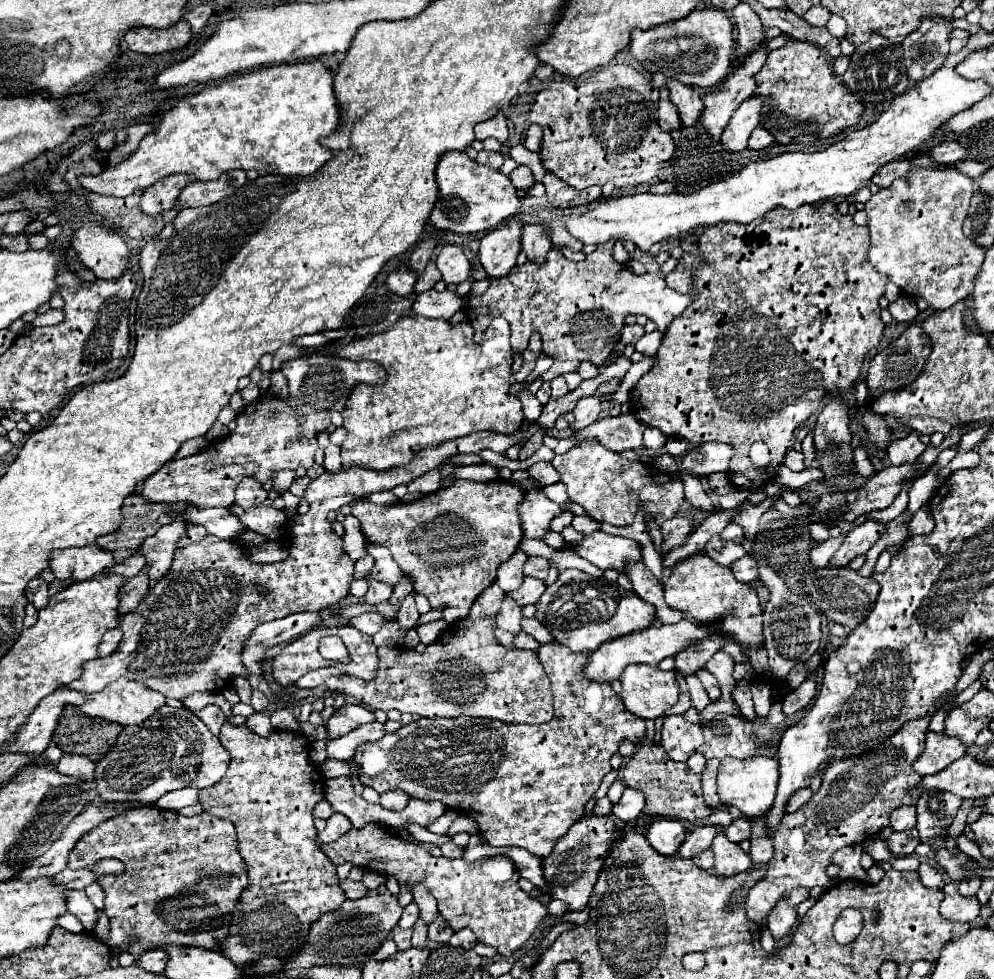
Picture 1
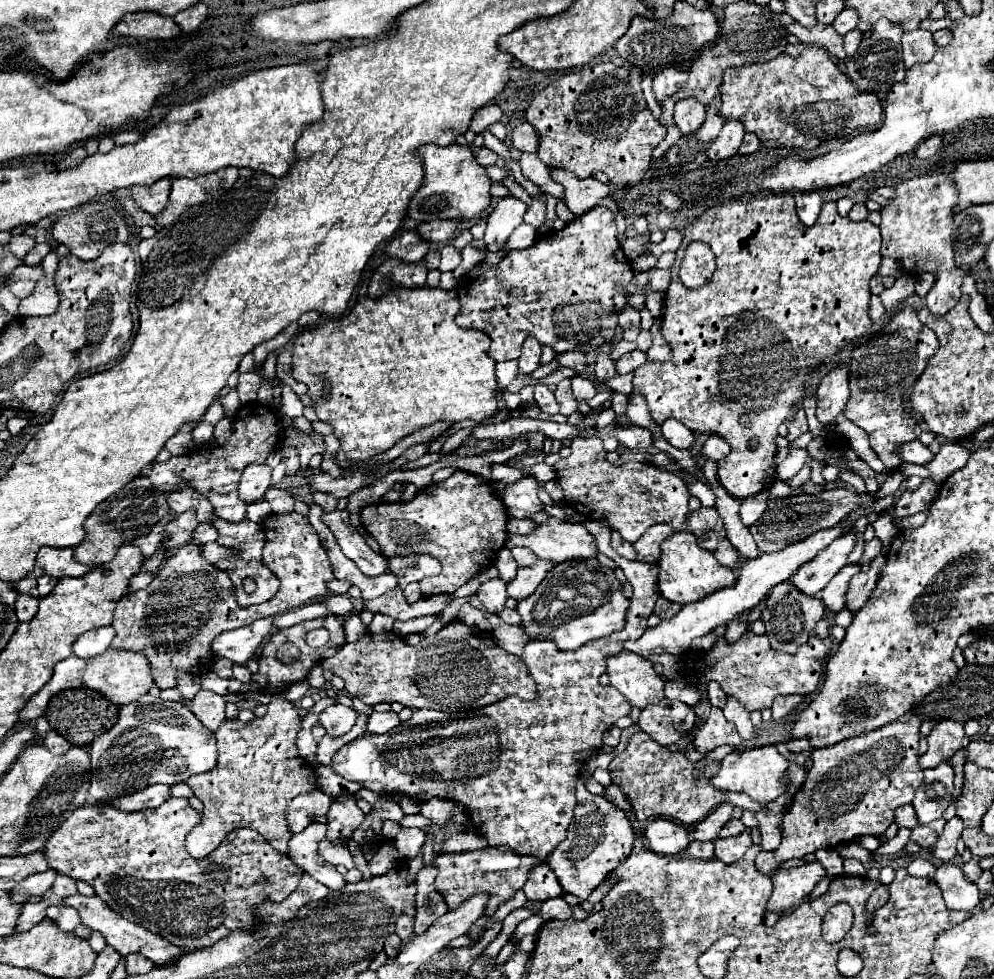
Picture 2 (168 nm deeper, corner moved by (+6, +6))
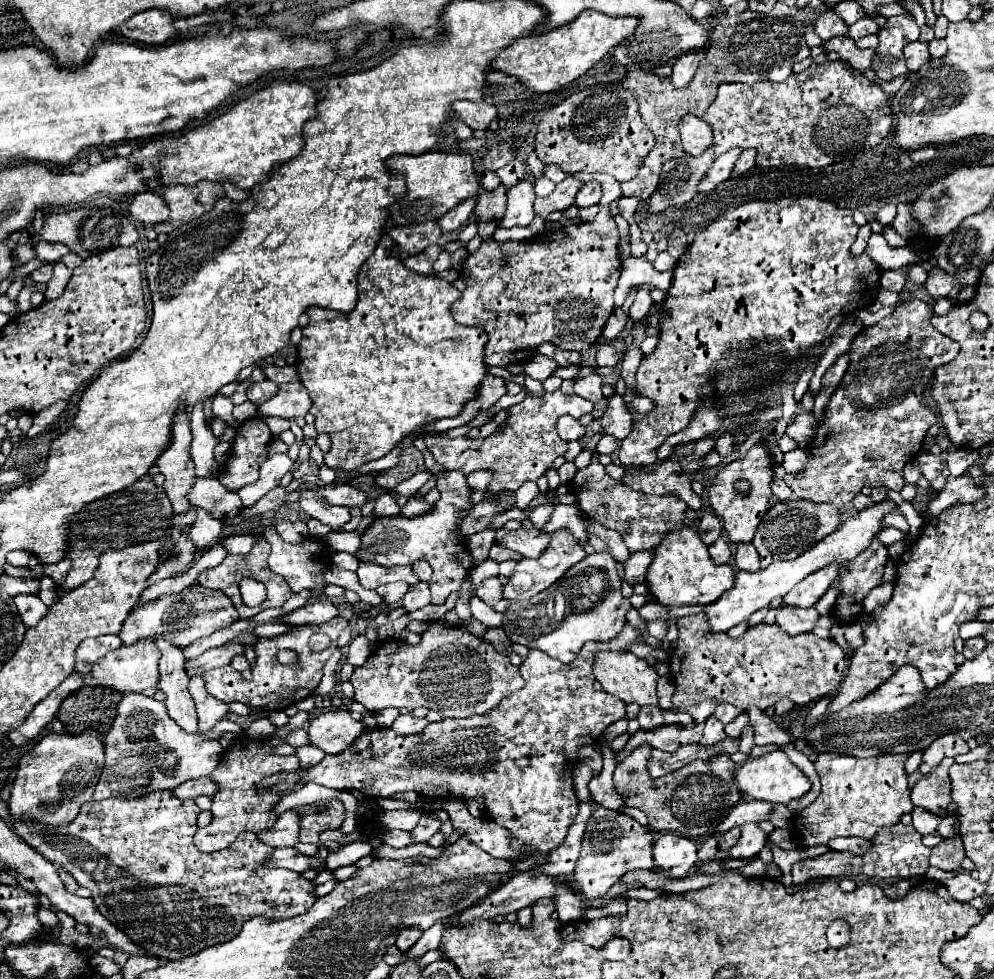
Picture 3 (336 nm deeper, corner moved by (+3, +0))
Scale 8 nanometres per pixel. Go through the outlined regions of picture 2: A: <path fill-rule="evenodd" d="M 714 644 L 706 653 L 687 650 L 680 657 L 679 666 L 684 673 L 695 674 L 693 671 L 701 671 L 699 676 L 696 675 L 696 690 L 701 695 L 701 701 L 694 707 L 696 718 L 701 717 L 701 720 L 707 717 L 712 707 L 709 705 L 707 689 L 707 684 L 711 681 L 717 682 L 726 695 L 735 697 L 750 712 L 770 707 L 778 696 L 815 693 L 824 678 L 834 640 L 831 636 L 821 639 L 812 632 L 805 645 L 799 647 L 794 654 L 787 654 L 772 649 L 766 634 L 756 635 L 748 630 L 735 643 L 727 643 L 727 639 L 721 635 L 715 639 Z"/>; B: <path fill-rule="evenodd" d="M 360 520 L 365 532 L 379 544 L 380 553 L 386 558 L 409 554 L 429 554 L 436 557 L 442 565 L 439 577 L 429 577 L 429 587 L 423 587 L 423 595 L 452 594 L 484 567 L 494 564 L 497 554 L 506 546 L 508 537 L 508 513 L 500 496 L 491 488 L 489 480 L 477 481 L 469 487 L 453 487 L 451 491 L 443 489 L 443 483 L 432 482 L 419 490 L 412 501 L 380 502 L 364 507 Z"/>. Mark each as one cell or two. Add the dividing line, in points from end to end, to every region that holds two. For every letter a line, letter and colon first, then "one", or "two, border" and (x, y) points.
A: one
B: one

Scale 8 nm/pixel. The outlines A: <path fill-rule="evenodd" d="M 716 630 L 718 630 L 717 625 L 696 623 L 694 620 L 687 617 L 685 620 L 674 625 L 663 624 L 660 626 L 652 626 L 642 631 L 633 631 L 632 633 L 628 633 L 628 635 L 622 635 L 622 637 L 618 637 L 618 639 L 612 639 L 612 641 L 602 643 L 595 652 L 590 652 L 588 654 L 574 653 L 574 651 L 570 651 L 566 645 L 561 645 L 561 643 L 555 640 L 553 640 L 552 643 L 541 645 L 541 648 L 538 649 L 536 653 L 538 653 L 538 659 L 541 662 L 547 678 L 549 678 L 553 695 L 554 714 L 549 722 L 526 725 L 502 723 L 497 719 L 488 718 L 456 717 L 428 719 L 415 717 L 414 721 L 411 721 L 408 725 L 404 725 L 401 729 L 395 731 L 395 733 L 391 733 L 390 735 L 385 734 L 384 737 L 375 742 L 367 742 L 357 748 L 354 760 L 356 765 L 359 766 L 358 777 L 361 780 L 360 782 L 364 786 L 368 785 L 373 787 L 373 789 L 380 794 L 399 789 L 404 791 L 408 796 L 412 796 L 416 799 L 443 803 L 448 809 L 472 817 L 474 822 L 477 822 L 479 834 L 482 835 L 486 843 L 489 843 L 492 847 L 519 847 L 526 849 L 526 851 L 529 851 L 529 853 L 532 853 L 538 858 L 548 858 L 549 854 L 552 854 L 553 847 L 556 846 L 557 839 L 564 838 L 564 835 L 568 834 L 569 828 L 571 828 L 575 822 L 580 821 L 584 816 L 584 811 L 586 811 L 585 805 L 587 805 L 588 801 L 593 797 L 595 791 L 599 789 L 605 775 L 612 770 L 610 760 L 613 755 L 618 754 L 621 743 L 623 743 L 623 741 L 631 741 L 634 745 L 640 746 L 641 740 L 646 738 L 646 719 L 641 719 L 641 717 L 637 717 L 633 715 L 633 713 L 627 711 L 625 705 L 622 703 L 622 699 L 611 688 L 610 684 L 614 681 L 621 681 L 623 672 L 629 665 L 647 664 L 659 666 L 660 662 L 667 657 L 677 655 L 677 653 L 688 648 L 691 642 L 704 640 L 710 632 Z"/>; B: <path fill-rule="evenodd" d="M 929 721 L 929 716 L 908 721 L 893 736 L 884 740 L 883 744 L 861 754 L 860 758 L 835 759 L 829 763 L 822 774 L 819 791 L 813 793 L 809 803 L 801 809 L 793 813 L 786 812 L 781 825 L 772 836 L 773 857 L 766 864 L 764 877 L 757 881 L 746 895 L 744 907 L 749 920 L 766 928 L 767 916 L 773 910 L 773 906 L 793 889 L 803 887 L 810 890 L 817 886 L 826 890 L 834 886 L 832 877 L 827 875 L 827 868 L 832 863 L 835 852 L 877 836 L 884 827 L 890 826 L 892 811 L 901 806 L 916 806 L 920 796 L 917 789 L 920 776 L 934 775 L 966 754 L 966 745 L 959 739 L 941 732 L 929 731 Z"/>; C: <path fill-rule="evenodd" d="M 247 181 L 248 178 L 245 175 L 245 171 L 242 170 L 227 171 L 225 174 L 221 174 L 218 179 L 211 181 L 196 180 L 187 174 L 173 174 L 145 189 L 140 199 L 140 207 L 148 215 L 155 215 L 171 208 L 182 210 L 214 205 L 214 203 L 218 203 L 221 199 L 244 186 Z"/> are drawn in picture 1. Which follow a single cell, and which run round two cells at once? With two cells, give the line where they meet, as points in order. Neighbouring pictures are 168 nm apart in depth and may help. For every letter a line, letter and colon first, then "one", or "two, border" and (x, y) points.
A: two, border (588, 654), (582, 666), (583, 674), (591, 680), (607, 682), (609, 684)
B: two, border (927, 729), (923, 749), (912, 763), (912, 768), (920, 775)
C: two, border (192, 178), (176, 197), (174, 207)

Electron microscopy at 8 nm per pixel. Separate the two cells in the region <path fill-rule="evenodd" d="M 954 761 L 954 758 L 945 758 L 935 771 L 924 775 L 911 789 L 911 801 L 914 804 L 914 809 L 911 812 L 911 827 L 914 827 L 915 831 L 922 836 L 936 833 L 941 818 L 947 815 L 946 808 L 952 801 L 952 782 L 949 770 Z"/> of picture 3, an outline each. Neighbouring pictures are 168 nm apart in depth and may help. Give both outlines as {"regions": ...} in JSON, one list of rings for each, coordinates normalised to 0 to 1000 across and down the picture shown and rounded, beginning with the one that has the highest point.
{"regions":[[[[951,774],[941,788],[933,790],[916,806],[916,818],[920,823],[937,832],[951,835],[952,825],[958,818],[958,799],[955,787],[960,774]]],[[[922,823],[918,826],[916,831],[916,845],[920,845],[921,849],[923,849],[926,853],[929,854],[942,851],[947,835],[937,832],[937,830],[933,830],[931,827]]]]}

